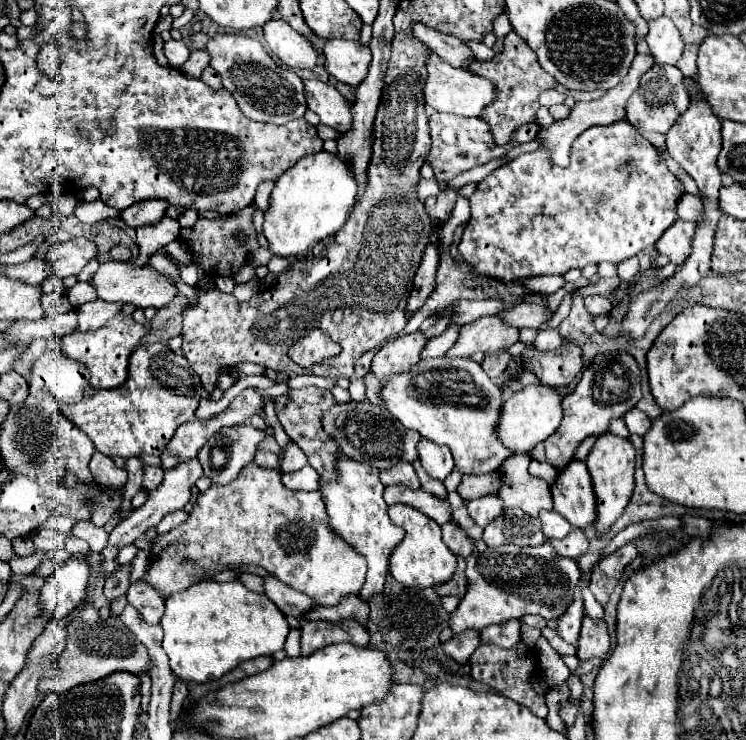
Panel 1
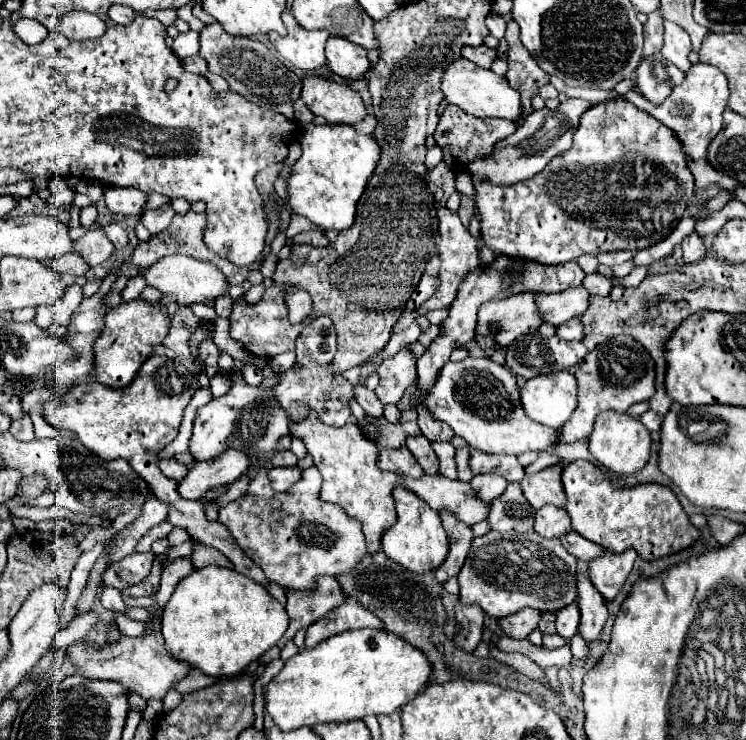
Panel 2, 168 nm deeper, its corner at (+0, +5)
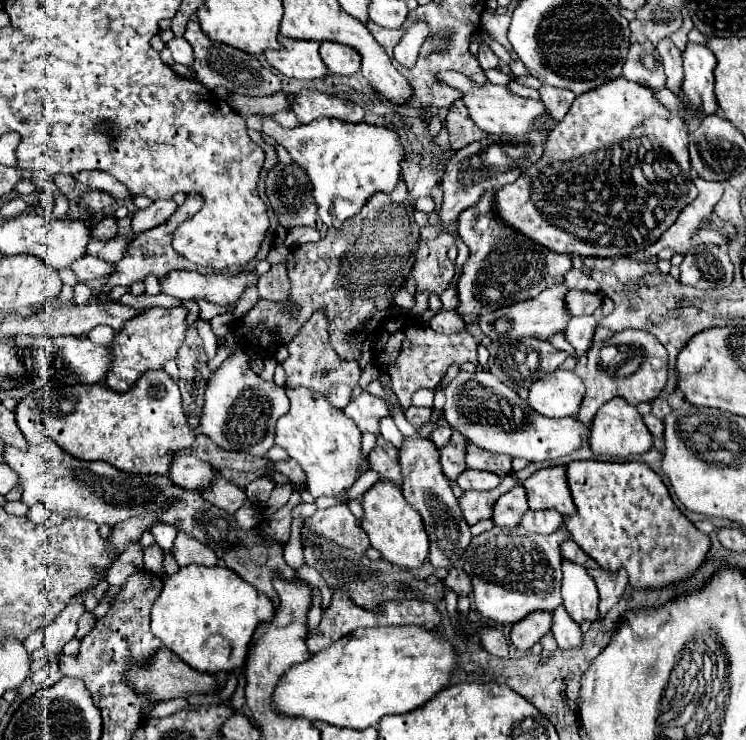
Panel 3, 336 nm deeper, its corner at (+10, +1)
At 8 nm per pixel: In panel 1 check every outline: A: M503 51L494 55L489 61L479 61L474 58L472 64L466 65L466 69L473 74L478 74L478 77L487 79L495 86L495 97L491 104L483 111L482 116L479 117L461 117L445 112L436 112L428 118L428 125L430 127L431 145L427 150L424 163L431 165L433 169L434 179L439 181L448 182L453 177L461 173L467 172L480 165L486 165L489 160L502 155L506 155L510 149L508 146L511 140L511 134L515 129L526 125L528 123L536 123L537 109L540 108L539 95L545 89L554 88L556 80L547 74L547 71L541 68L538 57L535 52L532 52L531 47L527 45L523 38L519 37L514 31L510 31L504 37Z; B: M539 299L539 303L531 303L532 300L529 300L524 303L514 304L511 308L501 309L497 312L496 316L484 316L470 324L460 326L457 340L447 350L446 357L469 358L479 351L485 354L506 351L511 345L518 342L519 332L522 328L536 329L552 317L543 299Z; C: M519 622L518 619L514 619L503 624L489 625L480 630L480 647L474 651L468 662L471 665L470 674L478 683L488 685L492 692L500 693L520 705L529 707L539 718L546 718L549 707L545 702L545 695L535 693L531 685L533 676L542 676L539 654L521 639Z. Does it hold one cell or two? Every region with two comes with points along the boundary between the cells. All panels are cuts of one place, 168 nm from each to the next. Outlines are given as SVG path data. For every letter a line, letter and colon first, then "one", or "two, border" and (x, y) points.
A: two, border (482, 116), (481, 118), (489, 126), (493, 140), (497, 144), (507, 145)
B: two, border (496, 316), (508, 324), (520, 330)
C: two, border (520, 638), (511, 648), (503, 648), (490, 643), (480, 644)

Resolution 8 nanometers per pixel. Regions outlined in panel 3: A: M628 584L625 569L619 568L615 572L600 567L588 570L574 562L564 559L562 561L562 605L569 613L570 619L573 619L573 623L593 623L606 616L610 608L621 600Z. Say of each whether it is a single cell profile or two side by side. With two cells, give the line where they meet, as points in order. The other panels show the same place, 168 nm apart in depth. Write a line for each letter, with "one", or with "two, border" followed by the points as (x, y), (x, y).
A: two, border (589, 570), (587, 573), (594, 582), (598, 594), (597, 608), (599, 617)

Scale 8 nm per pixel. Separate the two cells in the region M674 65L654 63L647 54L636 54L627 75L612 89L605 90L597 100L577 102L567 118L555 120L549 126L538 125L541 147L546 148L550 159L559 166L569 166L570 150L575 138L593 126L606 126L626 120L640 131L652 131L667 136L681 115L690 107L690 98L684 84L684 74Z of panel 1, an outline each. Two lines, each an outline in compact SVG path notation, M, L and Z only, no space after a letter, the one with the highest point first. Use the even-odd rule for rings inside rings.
M636 54L636 57L633 58L633 62L631 62L630 69L628 69L627 75L623 77L622 81L620 81L616 87L605 90L603 96L597 100L577 102L576 105L571 108L571 112L567 118L561 119L560 121L555 120L549 126L538 125L537 138L541 139L541 147L546 148L553 163L559 166L569 166L572 144L575 142L576 137L586 132L586 129L593 126L606 126L610 125L610 123L624 120L626 117L627 101L630 100L630 97L634 96L634 92L639 87L640 80L642 80L642 75L645 74L652 65L654 65L654 58L652 58L652 56Z
M654 63L642 75L639 87L626 104L624 120L640 131L652 131L667 136L668 130L676 125L681 115L690 107L690 98L684 84L684 74L674 65Z

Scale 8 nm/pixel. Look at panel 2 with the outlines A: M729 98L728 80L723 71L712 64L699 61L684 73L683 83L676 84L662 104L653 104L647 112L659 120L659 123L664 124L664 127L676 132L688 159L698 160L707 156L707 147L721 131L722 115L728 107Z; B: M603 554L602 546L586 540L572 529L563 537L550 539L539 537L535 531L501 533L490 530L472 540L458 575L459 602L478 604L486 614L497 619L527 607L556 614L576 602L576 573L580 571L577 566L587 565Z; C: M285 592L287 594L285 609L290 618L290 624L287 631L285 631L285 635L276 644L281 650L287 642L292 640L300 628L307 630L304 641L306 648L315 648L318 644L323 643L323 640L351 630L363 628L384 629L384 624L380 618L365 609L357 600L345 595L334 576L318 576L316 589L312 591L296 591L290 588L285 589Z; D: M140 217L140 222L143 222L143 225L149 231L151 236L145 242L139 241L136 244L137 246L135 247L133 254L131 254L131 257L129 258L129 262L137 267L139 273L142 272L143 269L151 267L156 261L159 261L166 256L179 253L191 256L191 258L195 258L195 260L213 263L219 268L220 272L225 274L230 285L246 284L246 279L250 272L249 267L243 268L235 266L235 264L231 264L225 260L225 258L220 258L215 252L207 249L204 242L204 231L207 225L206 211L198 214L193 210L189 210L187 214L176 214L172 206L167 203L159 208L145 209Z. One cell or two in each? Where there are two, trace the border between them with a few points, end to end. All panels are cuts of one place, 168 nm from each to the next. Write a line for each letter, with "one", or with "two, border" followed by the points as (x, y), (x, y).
A: one
B: two, border (560, 538), (562, 546), (579, 564)
C: two, border (346, 596), (337, 607), (331, 609), (305, 628)
D: two, border (176, 215), (161, 231), (151, 236)

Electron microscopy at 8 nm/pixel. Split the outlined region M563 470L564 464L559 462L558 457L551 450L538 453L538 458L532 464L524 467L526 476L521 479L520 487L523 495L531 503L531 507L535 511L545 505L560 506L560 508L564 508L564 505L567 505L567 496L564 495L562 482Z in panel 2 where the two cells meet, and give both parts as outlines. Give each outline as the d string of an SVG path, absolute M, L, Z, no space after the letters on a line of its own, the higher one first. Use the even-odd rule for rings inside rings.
M551 450L542 451L538 453L538 458L536 458L532 464L524 467L525 475L535 475L539 472L550 468L550 466L558 464L559 460L555 453Z
M558 462L538 474L526 475L521 479L521 491L535 511L545 505L560 506L560 508L567 505L562 482L563 470L564 464Z

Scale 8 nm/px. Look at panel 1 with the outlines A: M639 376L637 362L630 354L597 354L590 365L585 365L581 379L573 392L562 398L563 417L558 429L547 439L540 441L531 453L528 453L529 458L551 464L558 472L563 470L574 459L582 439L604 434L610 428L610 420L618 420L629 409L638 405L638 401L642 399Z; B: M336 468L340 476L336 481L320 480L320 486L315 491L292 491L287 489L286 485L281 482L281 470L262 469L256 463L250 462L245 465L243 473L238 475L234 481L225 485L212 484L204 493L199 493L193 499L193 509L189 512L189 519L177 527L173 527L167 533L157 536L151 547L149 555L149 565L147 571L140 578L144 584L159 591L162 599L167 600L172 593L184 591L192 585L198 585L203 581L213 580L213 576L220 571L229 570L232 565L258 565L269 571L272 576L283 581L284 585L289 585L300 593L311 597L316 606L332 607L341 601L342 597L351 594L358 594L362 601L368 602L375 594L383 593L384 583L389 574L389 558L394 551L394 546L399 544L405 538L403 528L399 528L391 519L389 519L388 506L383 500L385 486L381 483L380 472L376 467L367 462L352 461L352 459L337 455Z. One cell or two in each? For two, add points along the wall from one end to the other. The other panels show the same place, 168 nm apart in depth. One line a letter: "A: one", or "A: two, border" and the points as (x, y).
A: one
B: two, border (317, 490), (325, 506), (330, 530), (360, 553), (366, 562), (365, 577), (359, 593)

